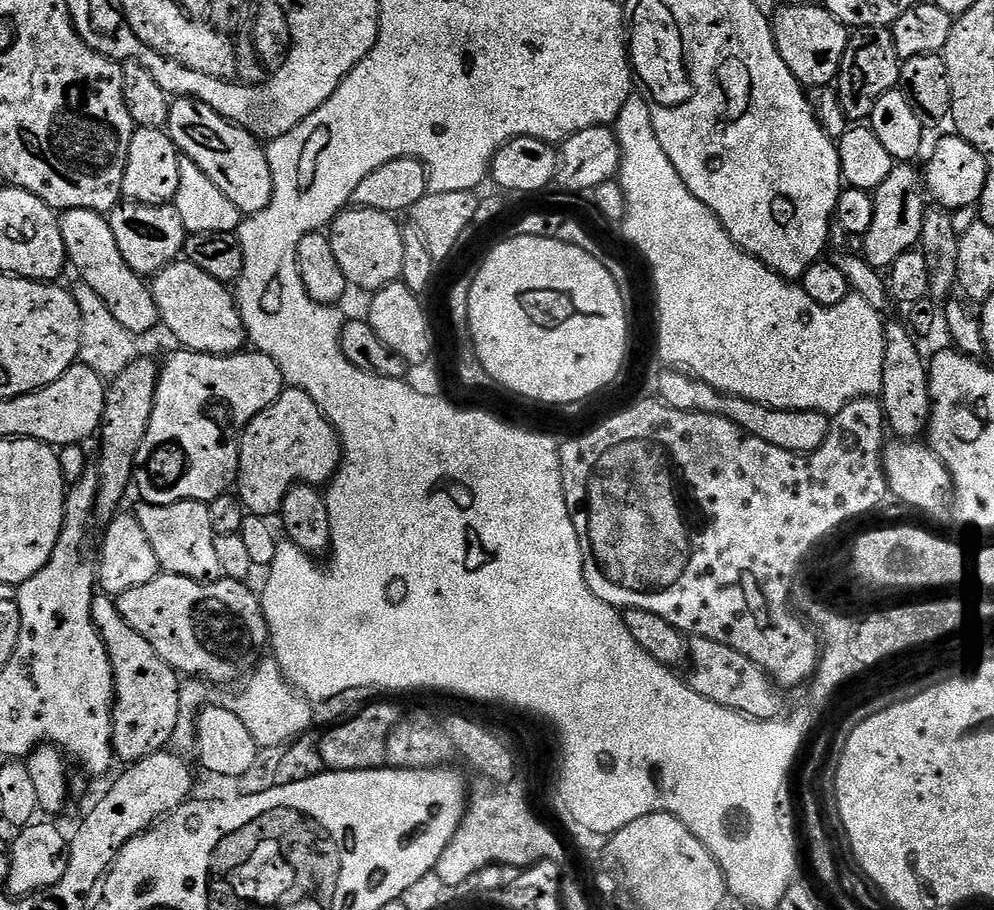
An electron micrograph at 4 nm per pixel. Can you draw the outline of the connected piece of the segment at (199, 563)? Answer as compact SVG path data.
M183 500L173 504L137 503L134 515L146 530L154 558L158 558L161 569L169 576L190 578L194 582L209 584L224 576L222 565L218 563L218 550L214 550L216 531L210 522L210 510L203 500Z

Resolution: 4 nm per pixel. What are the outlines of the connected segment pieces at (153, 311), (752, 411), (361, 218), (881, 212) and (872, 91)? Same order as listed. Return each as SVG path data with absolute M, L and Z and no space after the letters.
M67 210L60 216L60 229L64 245L68 251L68 264L76 267L79 279L122 322L126 331L137 338L143 338L155 324L161 323L160 311L152 297L151 287L145 277L139 276L130 266L126 266L126 258L122 258L122 250L118 250L118 242L114 240L114 230L110 230L105 213L94 210Z
M684 373L681 376L664 376L664 393L661 394L661 400L678 410L725 416L742 430L770 442L772 446L801 454L818 450L822 442L826 442L830 427L829 417L823 412L791 412L767 408L765 404L720 392L714 386L704 388L704 384L696 384L696 380L685 380Z
M353 207L341 211L331 221L330 239L334 255L338 257L338 266L342 266L342 274L346 274L353 289L365 288L368 294L372 294L376 289L395 284L401 279L406 232L396 225L396 220L395 215L387 212Z
M904 162L896 167L875 189L874 222L863 239L862 256L871 267L879 270L891 269L892 264L902 254L913 251L921 243L920 235L923 232L923 224L926 219L924 213L924 196L926 200L926 180L921 169L911 163Z
M891 27L865 28L857 31L851 37L848 54L844 58L838 77L838 93L845 113L853 121L867 121L878 98L893 91L901 83L901 67L902 57L896 49Z

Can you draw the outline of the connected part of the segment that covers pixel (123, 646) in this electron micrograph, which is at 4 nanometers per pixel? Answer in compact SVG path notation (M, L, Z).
M107 594L92 598L94 626L110 654L116 683L116 703L112 705L112 751L117 761L136 764L150 754L163 752L172 743L178 721L181 677L160 657L158 650L126 622L115 599Z

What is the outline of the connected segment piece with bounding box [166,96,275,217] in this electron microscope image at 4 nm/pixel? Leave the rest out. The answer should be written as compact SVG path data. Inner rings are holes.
M182 96L172 100L166 131L181 153L193 160L245 217L270 206L275 188L268 153L265 145L245 128L231 124L225 116L206 106L206 102Z

